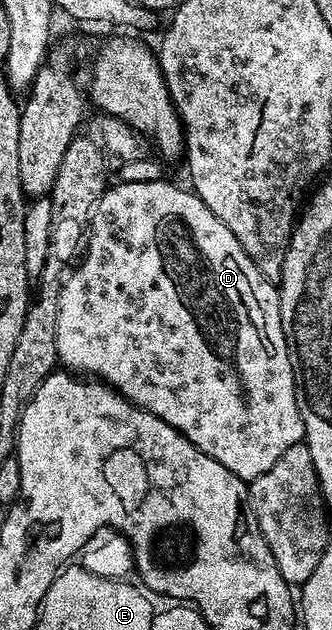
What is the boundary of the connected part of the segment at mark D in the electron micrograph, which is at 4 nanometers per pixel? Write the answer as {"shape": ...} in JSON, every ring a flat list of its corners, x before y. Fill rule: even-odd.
{"shape":[[170,180,111,184,101,200,97,200,95,209,91,211,85,253,63,280,61,308,57,312,57,352,60,363,68,371,79,376,90,376,110,386,121,397,128,398,134,406,165,420,165,424,184,434,198,450,213,456,217,464,229,468,229,472,241,479,250,480,261,476,261,472,269,472,269,468,273,468,273,464,277,464,277,459,285,453,285,448,293,448,293,444,304,441,303,421,295,399,291,357,287,351,285,332,281,328,276,283,265,280,265,276,257,272,245,248,237,244,237,236,233,236,233,232,229,232,229,228,225,228,225,224,221,224,213,212,209,212,207,205,195,195,194,190,182,190]]}

